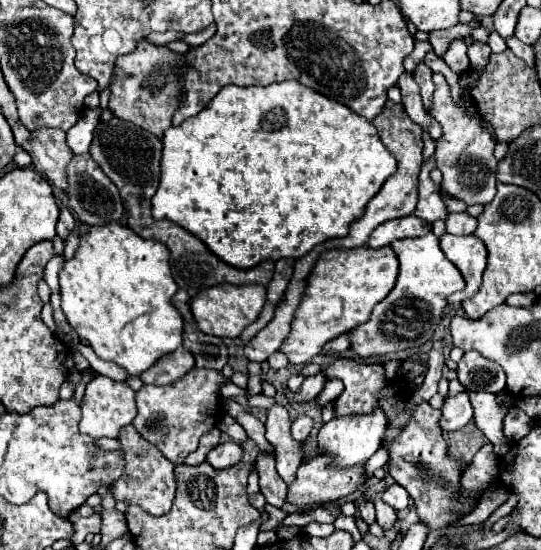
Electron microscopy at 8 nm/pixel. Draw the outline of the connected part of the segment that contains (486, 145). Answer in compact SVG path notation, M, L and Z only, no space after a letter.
M472 42L468 46L468 58L470 66L466 72L460 74L460 102L456 102L450 94L450 84L446 82L444 74L434 74L434 96L432 96L432 108L428 110L432 118L438 120L442 126L442 136L436 140L436 168L442 172L442 190L448 192L454 198L464 200L468 206L472 204L488 204L492 202L496 194L496 164L494 158L494 138L490 136L488 128L482 126L482 116L474 108L472 90L474 84L478 84L478 76L482 74L482 68L488 64L490 46L484 42Z

